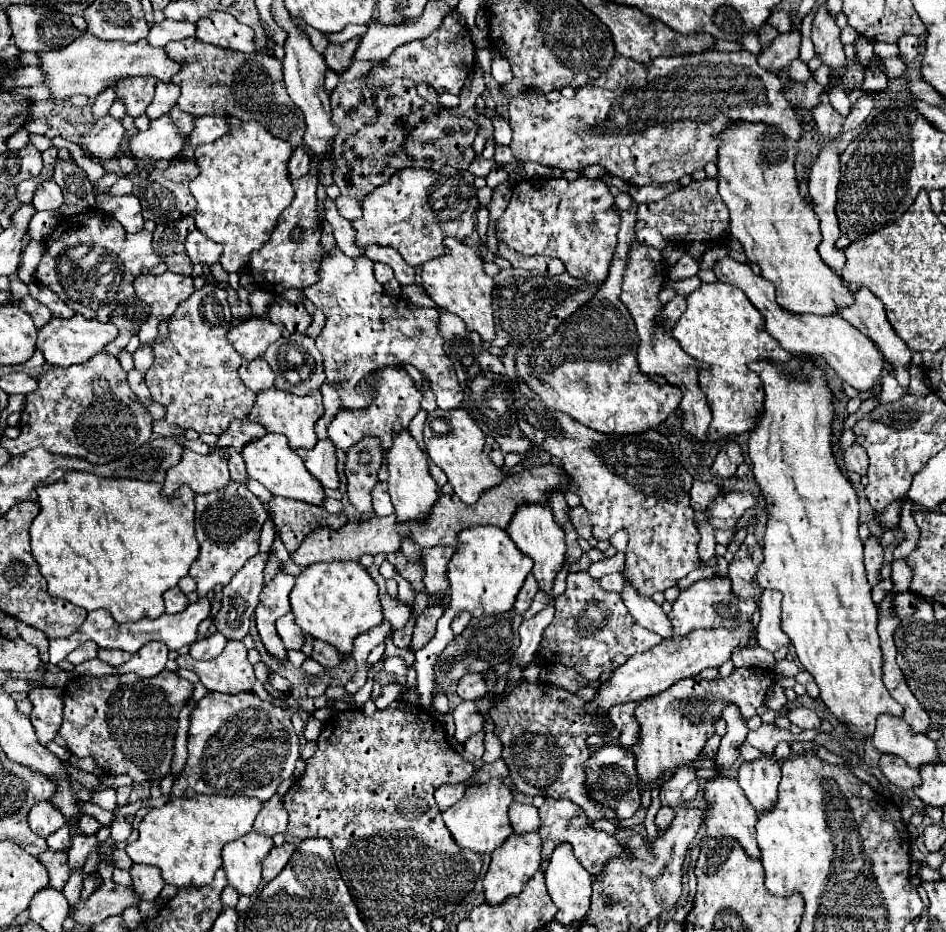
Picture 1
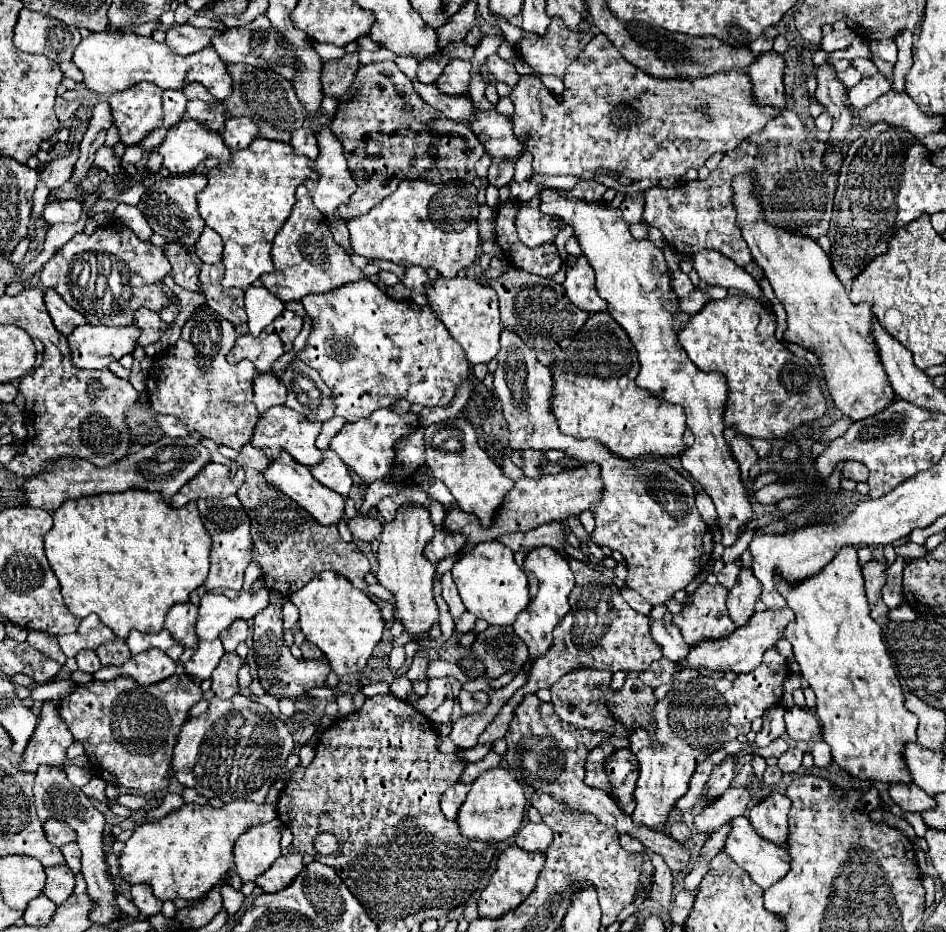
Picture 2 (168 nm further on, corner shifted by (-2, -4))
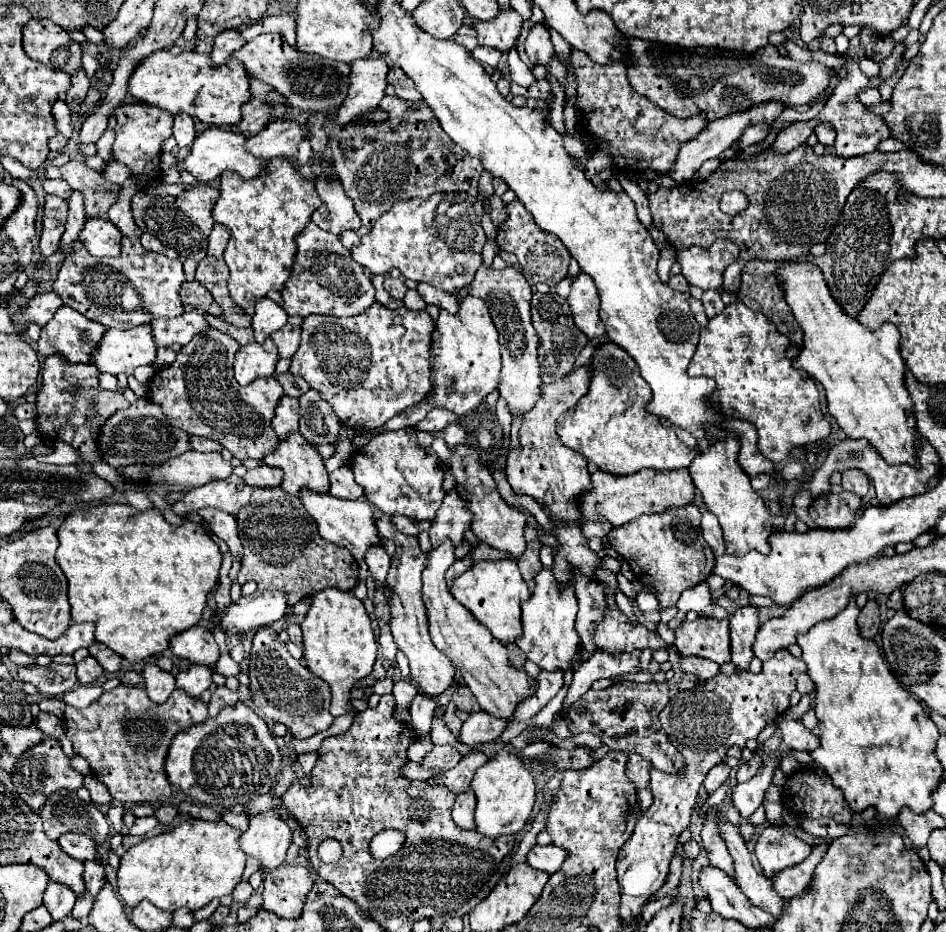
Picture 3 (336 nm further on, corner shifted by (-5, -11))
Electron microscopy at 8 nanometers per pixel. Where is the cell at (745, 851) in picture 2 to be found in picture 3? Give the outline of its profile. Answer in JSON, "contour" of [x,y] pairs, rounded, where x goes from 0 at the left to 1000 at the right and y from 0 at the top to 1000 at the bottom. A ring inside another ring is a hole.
{"contour":[[[869,903],[869,906],[860,908],[858,916],[856,916],[850,925],[839,927],[839,929],[835,929],[835,931],[831,931],[831,933],[820,936],[820,938],[814,942],[816,953],[820,955],[820,959],[827,961],[829,966],[848,959],[848,957],[854,953],[854,944],[858,942],[858,936],[860,936],[860,931],[863,931],[863,927],[871,921],[873,910],[875,910],[875,906]]]}

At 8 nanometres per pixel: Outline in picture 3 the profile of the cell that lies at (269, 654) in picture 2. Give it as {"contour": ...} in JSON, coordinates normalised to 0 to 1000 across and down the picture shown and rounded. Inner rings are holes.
{"contour":[[[279,672],[268,682],[268,693],[264,700],[264,740],[266,751],[275,760],[277,768],[285,775],[298,775],[313,792],[328,792],[351,777],[349,760],[349,736],[332,725],[323,712],[311,708],[302,691],[296,689],[294,678]]]}

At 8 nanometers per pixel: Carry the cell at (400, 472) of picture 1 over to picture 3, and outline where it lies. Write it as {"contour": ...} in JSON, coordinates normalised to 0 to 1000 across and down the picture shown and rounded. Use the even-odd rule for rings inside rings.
{"contour":[[[405,552],[404,558],[400,560],[400,569],[404,571],[404,575],[412,577],[419,584],[419,592],[412,601],[412,612],[408,618],[410,631],[412,631],[412,674],[414,674],[414,682],[419,693],[429,702],[429,706],[433,708],[433,719],[436,719],[436,730],[440,730],[444,734],[444,740],[455,745],[455,747],[465,747],[480,730],[480,715],[474,708],[474,704],[469,704],[469,700],[465,700],[452,680],[452,659],[450,659],[450,650],[446,646],[446,612],[452,605],[452,597],[444,590],[444,582],[440,575],[431,575],[421,572],[418,574],[418,564],[412,561],[412,553]]]}

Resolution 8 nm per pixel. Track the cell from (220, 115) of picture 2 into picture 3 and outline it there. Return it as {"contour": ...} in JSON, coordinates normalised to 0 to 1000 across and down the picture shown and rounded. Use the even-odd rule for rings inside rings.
{"contour":[[[262,107],[256,112],[256,129],[249,133],[252,142],[258,146],[264,146],[266,142],[273,142],[283,133],[283,112],[277,107]]]}

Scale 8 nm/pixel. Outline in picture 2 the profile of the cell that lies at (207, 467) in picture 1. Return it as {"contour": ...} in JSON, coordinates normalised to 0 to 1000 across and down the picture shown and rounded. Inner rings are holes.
{"contour":[[[219,497],[215,505],[204,512],[204,516],[196,518],[189,529],[183,531],[181,542],[193,544],[200,538],[208,535],[238,535],[242,531],[248,531],[253,523],[259,516],[257,503],[251,503],[251,508],[244,508],[242,501],[232,497]]]}

